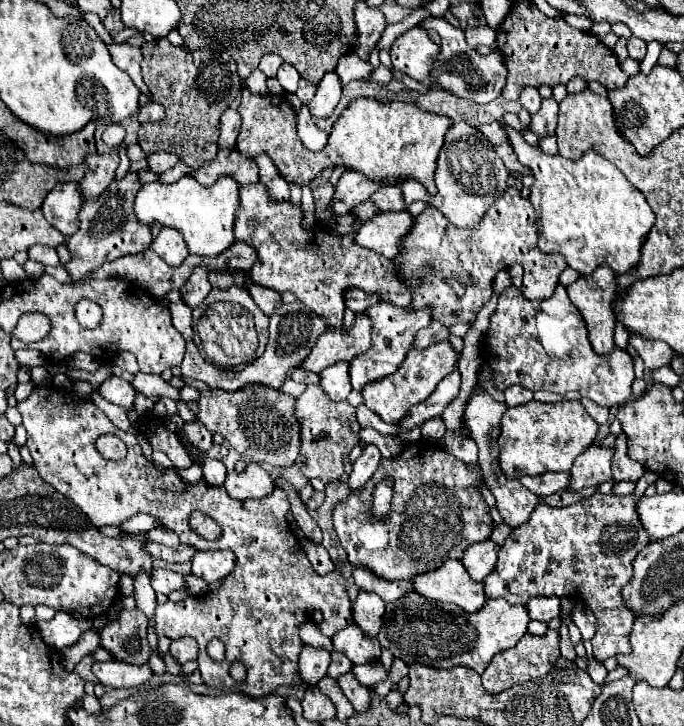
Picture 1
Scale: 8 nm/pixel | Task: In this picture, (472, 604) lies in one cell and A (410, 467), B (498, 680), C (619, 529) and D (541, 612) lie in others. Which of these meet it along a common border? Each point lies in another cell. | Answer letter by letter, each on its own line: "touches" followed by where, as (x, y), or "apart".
A: touches (436, 567)
B: apart
C: touches (484, 591)
D: apart

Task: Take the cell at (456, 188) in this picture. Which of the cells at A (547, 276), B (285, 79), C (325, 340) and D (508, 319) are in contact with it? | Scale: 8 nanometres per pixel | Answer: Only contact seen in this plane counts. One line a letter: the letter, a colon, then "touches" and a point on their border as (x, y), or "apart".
A: touches (465, 228)
B: apart
C: apart
D: apart

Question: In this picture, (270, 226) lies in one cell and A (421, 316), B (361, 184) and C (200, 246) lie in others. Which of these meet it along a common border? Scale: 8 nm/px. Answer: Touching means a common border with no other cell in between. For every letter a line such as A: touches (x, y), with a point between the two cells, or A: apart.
A: touches (393, 303)
B: touches (359, 203)
C: touches (235, 214)

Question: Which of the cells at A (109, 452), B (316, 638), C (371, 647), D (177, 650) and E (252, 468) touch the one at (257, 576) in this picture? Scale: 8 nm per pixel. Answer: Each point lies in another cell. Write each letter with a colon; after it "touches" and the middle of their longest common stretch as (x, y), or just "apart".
A: touches (103, 455)
B: touches (299, 633)
C: touches (341, 629)
D: touches (194, 639)
E: touches (245, 499)

